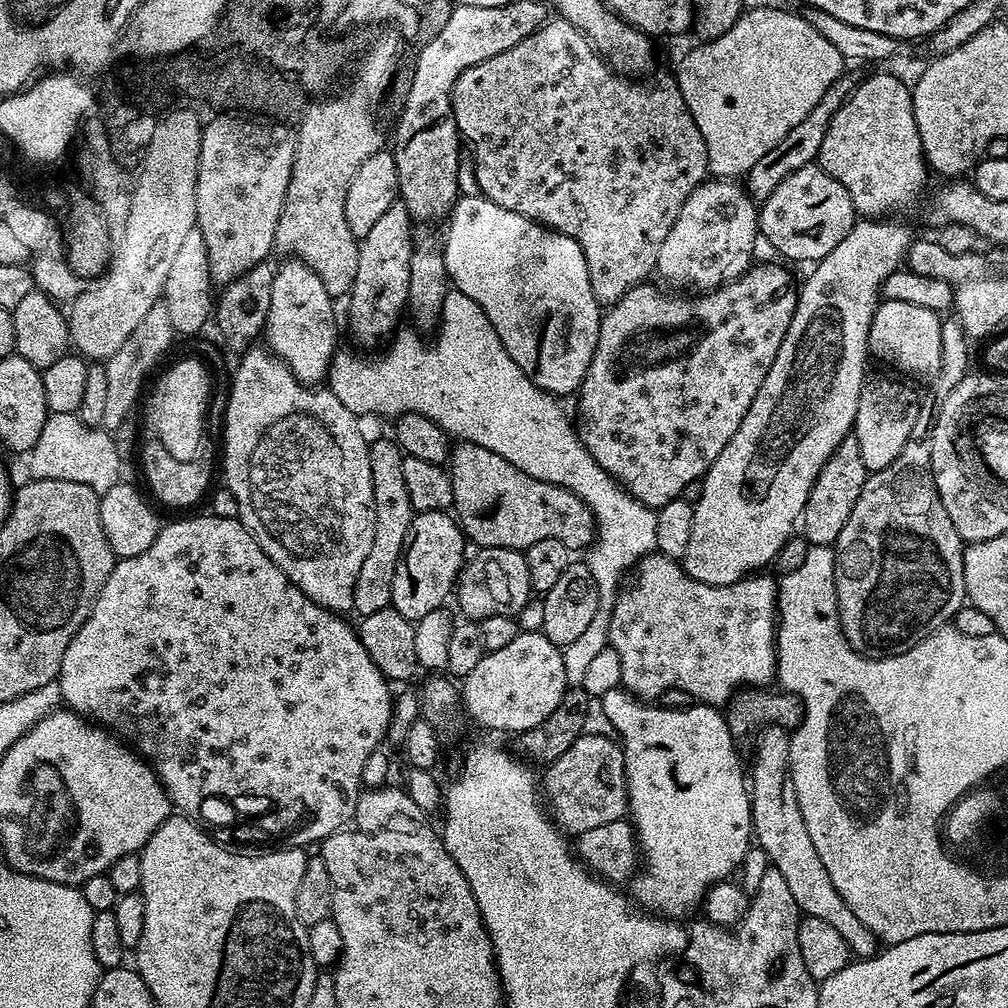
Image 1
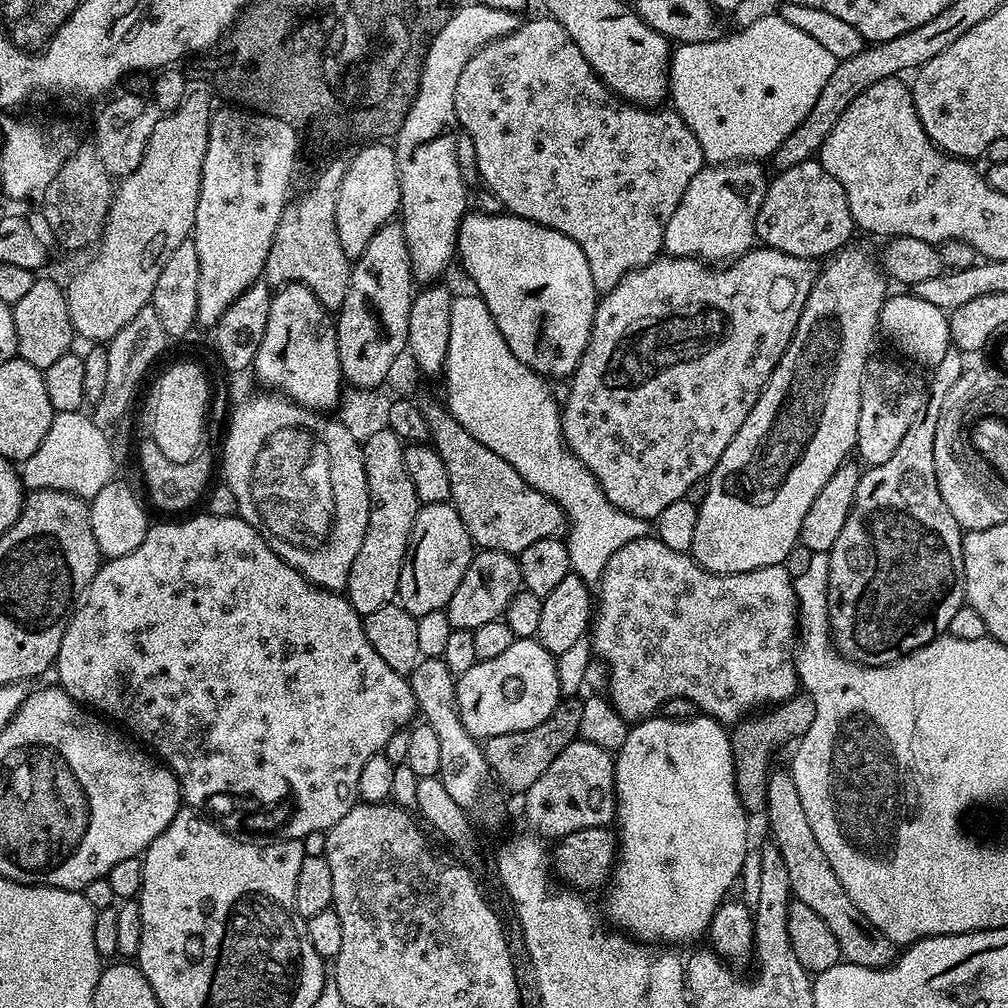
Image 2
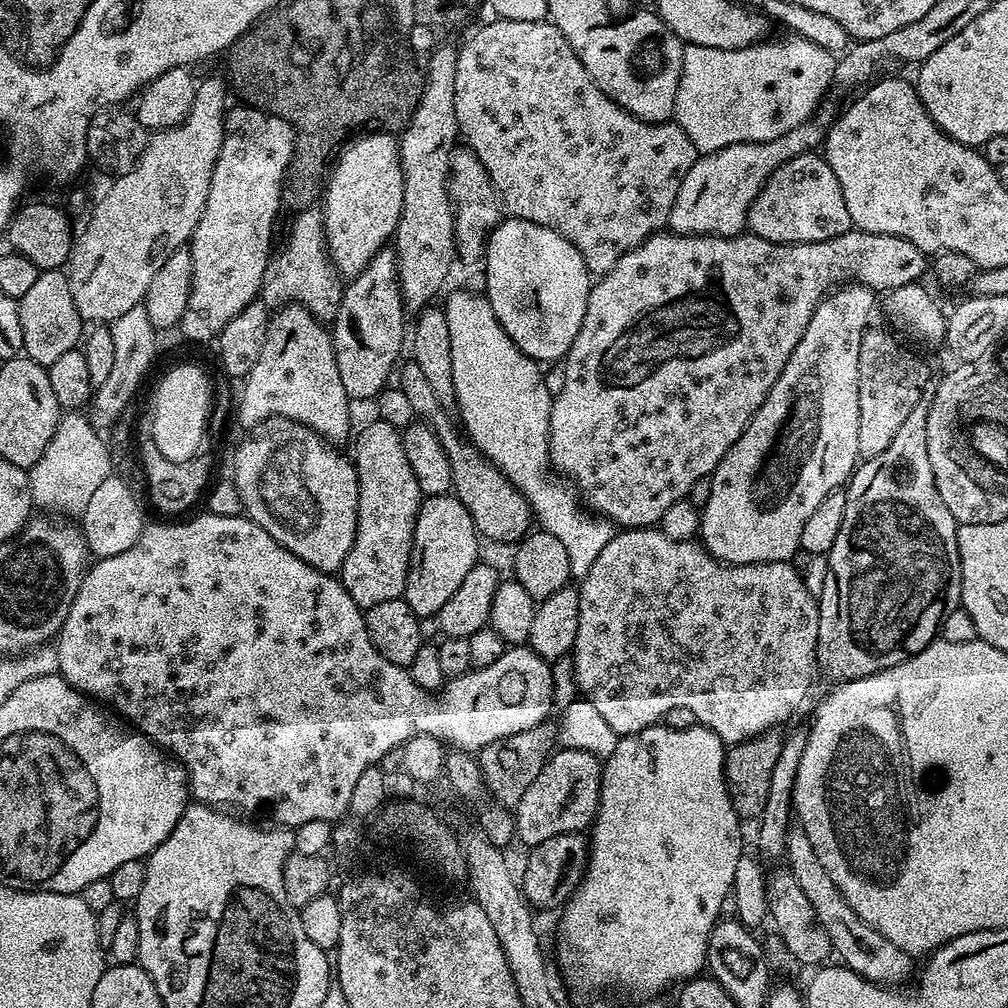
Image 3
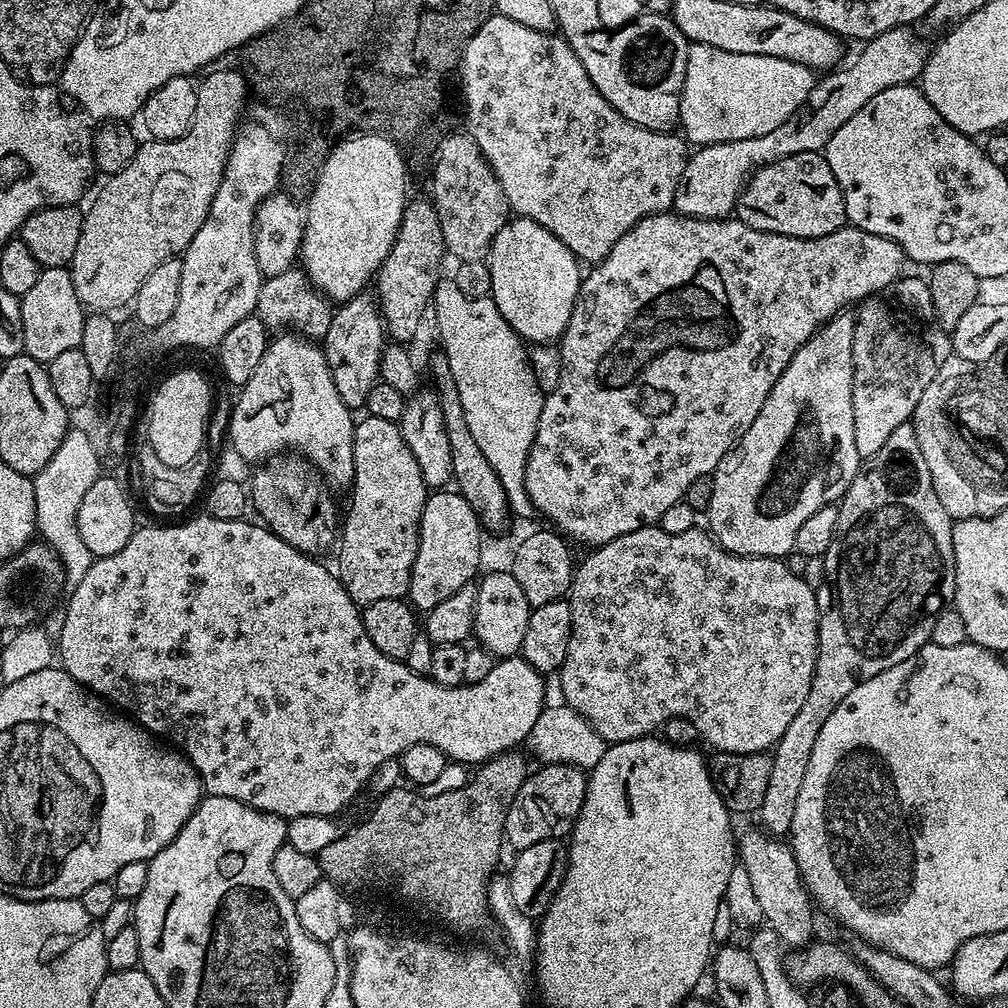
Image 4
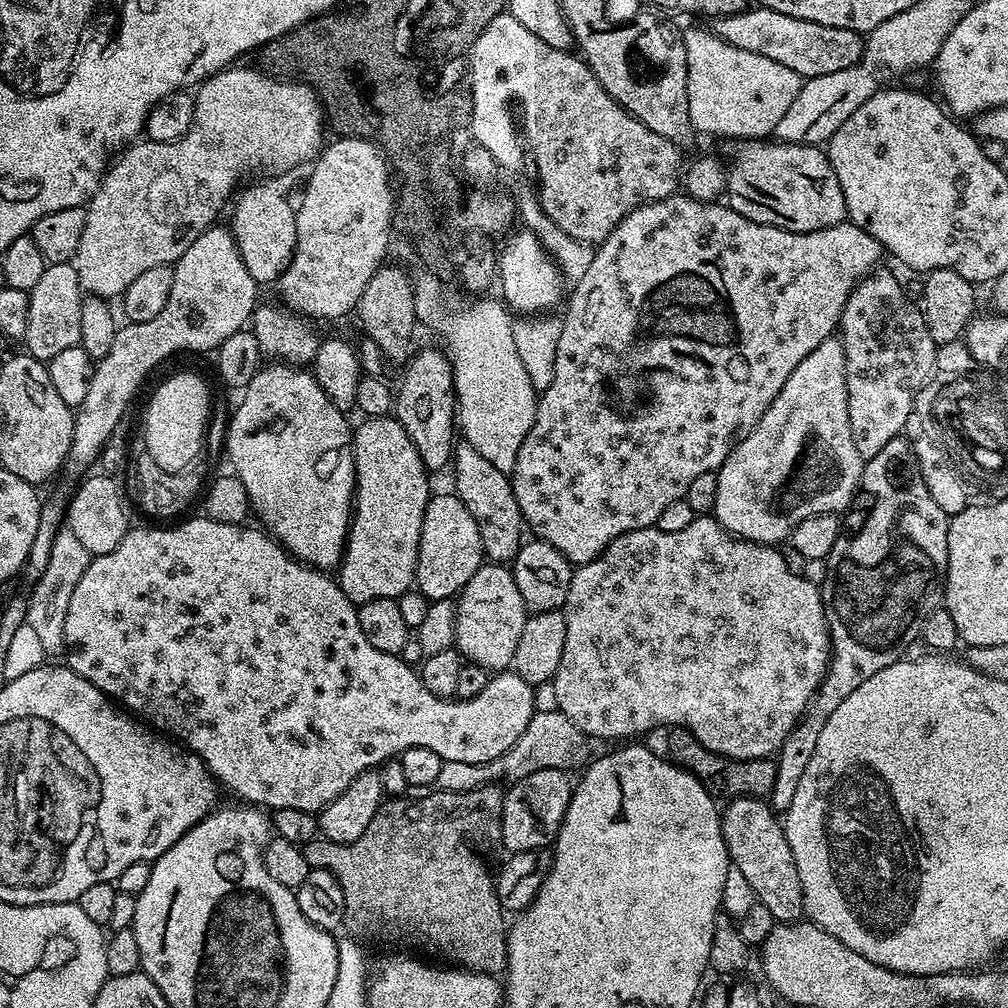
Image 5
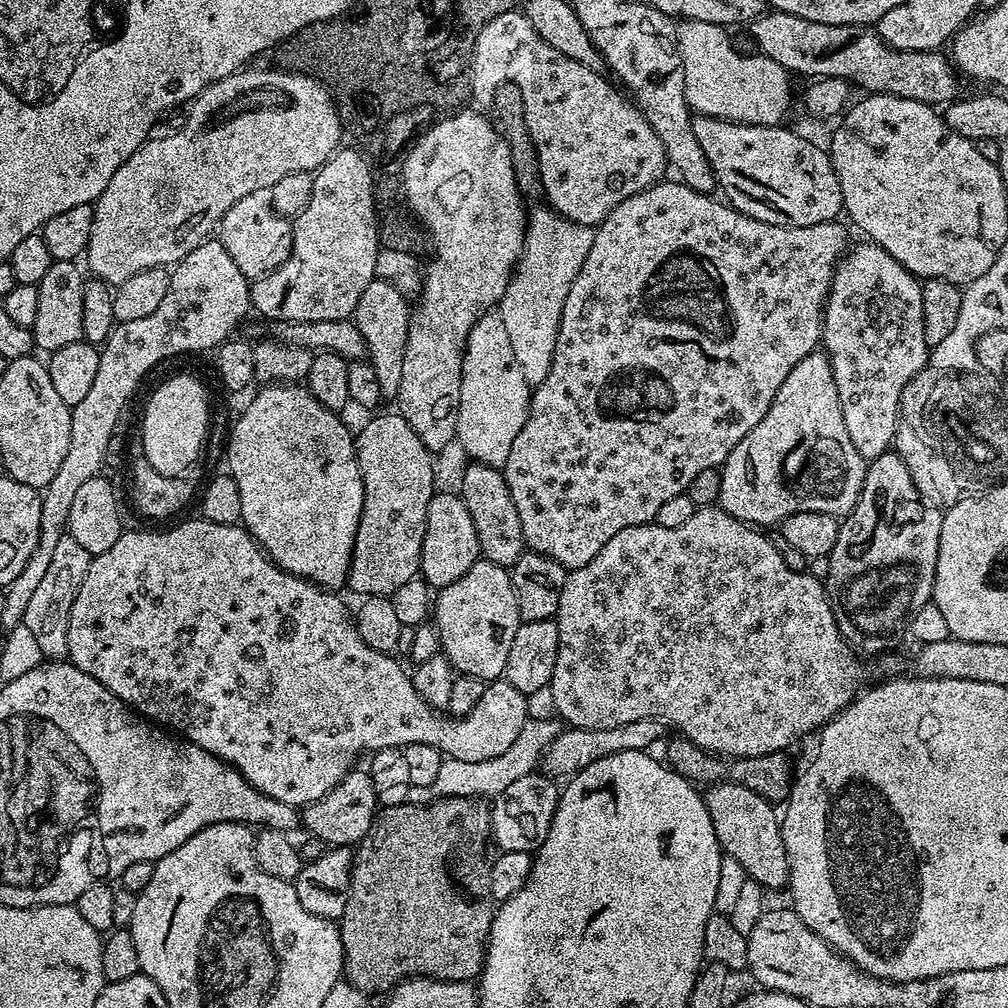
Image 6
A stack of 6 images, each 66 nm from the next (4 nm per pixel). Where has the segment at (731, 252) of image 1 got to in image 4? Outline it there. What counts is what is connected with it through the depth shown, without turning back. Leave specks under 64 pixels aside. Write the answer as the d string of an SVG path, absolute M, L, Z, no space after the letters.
M908 26L891 28L878 34L873 40L867 41L861 47L864 49L861 50L860 57L849 68L840 66L821 75L808 95L807 104L800 109L798 115L791 116L789 120L782 122L782 126L770 130L770 134L762 134L758 138L742 138L741 140L729 138L721 144L705 144L697 147L689 155L686 166L682 170L682 178L678 178L678 190L674 194L675 211L682 216L697 216L703 220L731 217L736 211L736 201L740 199L741 190L748 183L748 177L757 168L764 168L776 160L790 158L794 154L823 153L834 130L838 130L838 126L843 126L845 122L850 122L850 118L854 118L854 114L858 114L858 110L862 110L862 106L866 106L866 102L870 102L870 98L874 98L874 94L882 94L882 90L890 90L890 86L902 86L919 81L920 73L923 72L924 64L929 58L930 48L929 45L924 45L924 40L918 33L912 31L916 30Z

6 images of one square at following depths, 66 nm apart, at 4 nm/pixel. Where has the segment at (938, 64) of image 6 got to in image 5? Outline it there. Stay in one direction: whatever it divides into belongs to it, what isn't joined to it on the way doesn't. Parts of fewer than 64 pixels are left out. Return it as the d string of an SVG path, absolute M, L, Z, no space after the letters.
M759 6L751 8L733 16L715 17L710 31L738 50L750 50L750 54L762 54L774 62L782 62L782 66L794 70L801 78L834 74L834 70L860 63L860 57L864 55L865 37L859 32L790 18L790 14L778 14L778 10Z

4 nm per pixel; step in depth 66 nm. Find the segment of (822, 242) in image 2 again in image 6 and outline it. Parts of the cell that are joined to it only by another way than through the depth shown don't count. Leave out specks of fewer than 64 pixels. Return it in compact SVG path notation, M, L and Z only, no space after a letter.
M703 114L693 115L692 125L694 126L694 135L698 138L698 143L702 145L702 151L706 154L706 158L710 162L710 166L716 175L716 183L719 191L722 193L723 199L732 207L739 210L742 214L746 214L750 218L758 218L758 222L770 222L774 226L818 226L822 222L833 222L837 219L836 215L841 215L844 207L844 199L842 198L842 190L838 186L838 174L832 165L832 157L827 151L824 152L812 140L807 140L804 136L799 136L796 132L791 132L785 126L777 126L774 124L738 124L735 120L723 120L717 116L705 116Z

